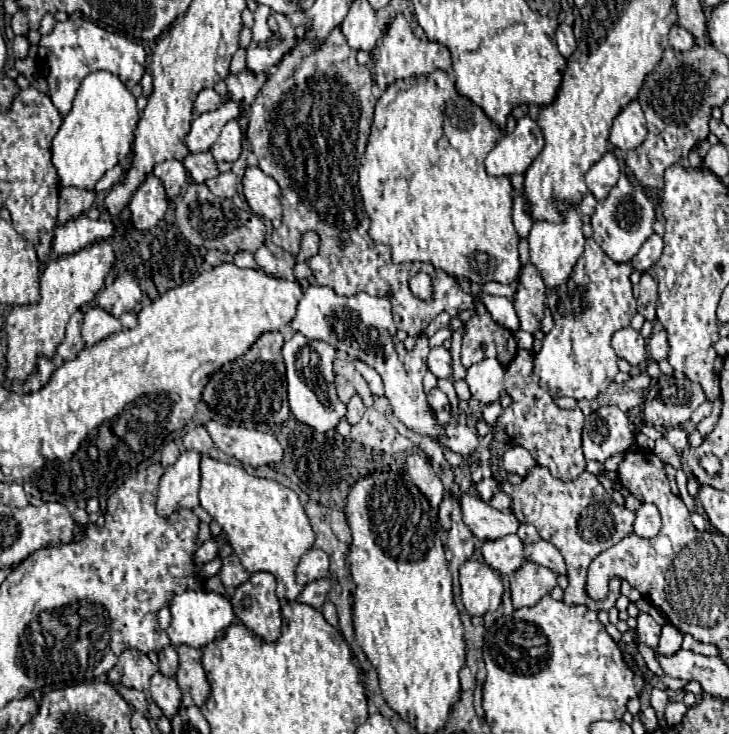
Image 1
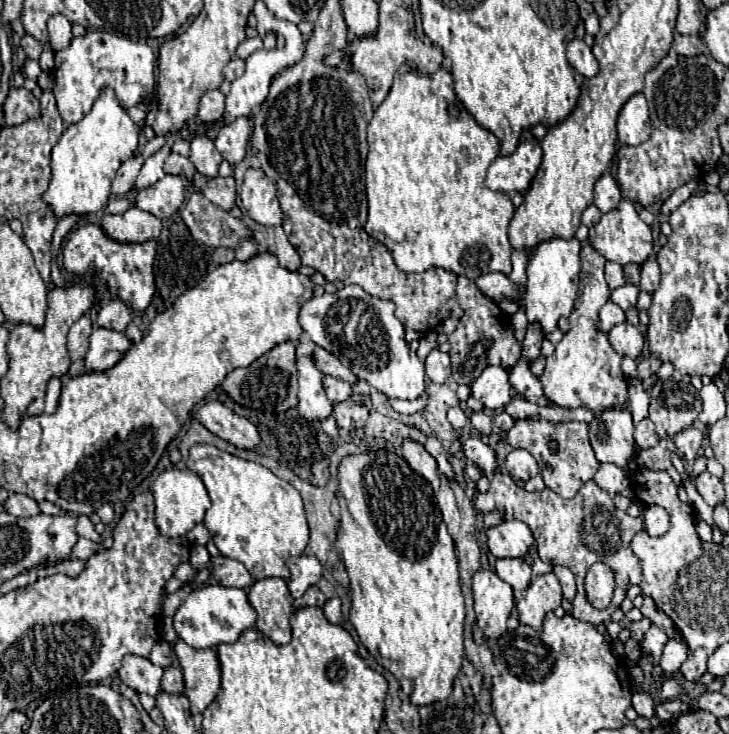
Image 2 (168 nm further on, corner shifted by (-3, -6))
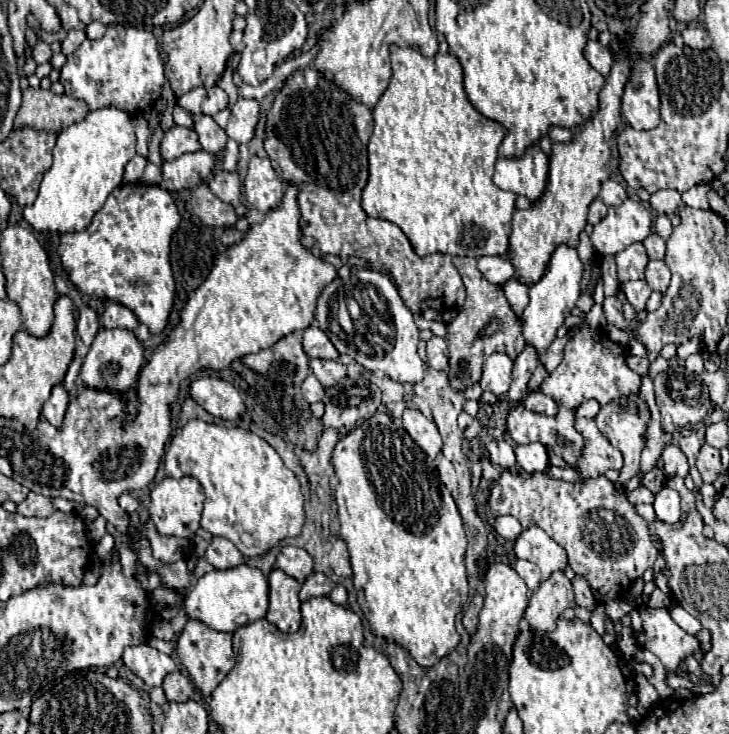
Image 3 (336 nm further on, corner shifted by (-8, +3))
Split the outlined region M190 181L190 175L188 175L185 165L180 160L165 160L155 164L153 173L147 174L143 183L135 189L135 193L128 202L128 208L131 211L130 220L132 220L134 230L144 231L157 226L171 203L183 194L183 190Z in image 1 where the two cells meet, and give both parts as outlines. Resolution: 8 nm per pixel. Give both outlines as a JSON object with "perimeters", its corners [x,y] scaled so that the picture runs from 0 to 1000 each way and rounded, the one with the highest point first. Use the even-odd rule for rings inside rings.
{"perimeters":[[[[243,217],[226,218],[213,223],[209,237],[224,247],[229,268],[233,270],[235,277],[251,264],[251,259],[262,247],[254,225]]],[[[209,236],[202,237],[176,275],[184,313],[198,315],[215,308],[233,279],[235,274],[229,268],[224,247]]]]}

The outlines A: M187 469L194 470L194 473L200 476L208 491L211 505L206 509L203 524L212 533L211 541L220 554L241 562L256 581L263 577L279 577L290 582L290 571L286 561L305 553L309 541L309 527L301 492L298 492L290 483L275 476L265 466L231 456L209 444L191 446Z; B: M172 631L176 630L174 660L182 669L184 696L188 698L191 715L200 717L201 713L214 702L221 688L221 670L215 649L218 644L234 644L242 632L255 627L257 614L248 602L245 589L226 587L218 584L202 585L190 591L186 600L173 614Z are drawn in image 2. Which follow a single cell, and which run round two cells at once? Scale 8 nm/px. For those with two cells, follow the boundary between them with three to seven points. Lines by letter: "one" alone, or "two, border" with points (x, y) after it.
A: one
B: two, border (176, 639), (182, 639), (193, 647), (210, 647), (214, 649)

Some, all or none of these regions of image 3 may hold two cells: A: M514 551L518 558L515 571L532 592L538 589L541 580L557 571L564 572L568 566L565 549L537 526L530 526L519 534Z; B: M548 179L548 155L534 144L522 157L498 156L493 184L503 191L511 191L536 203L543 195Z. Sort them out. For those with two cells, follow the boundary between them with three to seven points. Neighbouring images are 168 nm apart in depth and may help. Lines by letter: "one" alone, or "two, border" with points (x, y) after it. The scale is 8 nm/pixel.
A: two, border (518, 559), (522, 558), (534, 562), (542, 579)
B: one

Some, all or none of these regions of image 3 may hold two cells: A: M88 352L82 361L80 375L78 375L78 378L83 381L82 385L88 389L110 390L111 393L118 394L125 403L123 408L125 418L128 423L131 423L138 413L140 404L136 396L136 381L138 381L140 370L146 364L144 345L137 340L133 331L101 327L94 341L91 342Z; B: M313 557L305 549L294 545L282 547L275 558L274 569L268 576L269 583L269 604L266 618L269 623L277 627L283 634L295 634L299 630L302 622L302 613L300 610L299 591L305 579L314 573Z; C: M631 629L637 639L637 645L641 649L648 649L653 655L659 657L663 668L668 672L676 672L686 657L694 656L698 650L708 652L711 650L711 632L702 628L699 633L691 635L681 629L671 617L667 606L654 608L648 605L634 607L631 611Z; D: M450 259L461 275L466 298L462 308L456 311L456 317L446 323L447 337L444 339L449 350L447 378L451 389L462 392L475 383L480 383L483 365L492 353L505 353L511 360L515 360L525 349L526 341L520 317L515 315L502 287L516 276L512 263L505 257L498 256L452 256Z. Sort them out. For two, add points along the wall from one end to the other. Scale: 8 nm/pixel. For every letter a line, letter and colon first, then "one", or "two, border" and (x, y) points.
A: one
B: two, border (274, 568), (280, 568), (301, 584)
C: one
D: two, border (477, 258), (478, 270), (490, 282), (501, 285)

